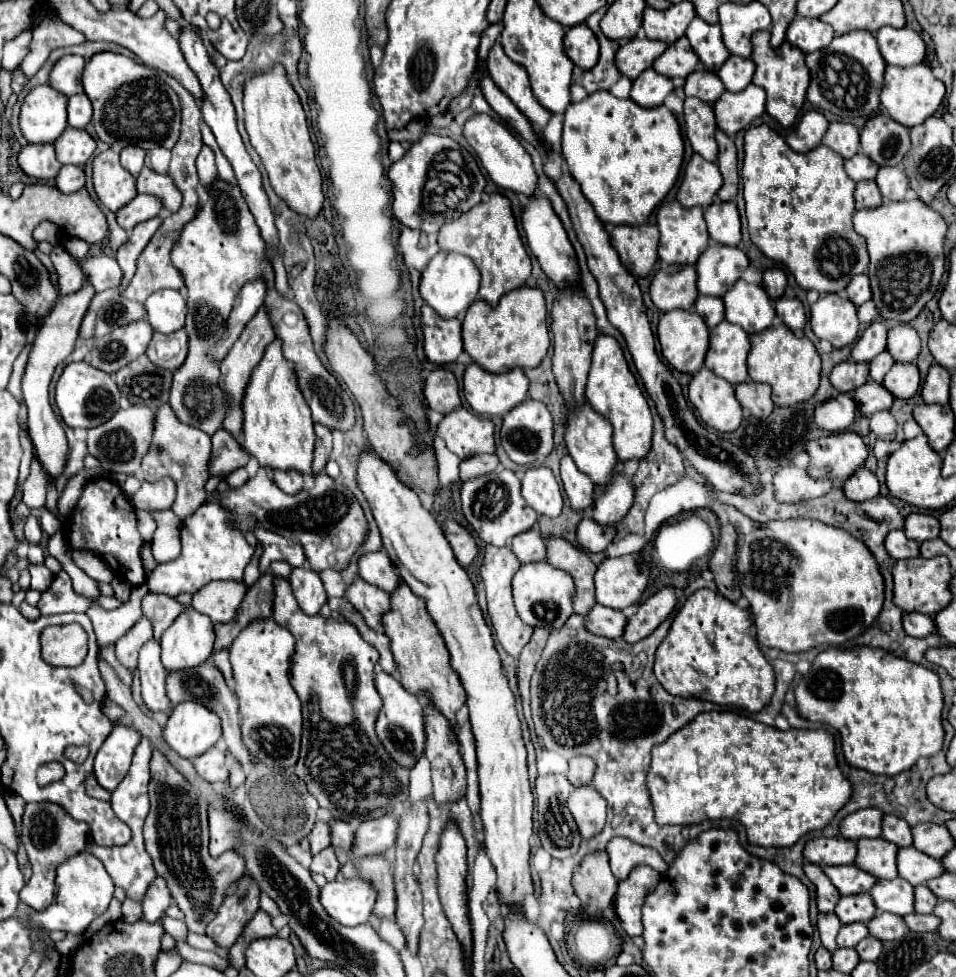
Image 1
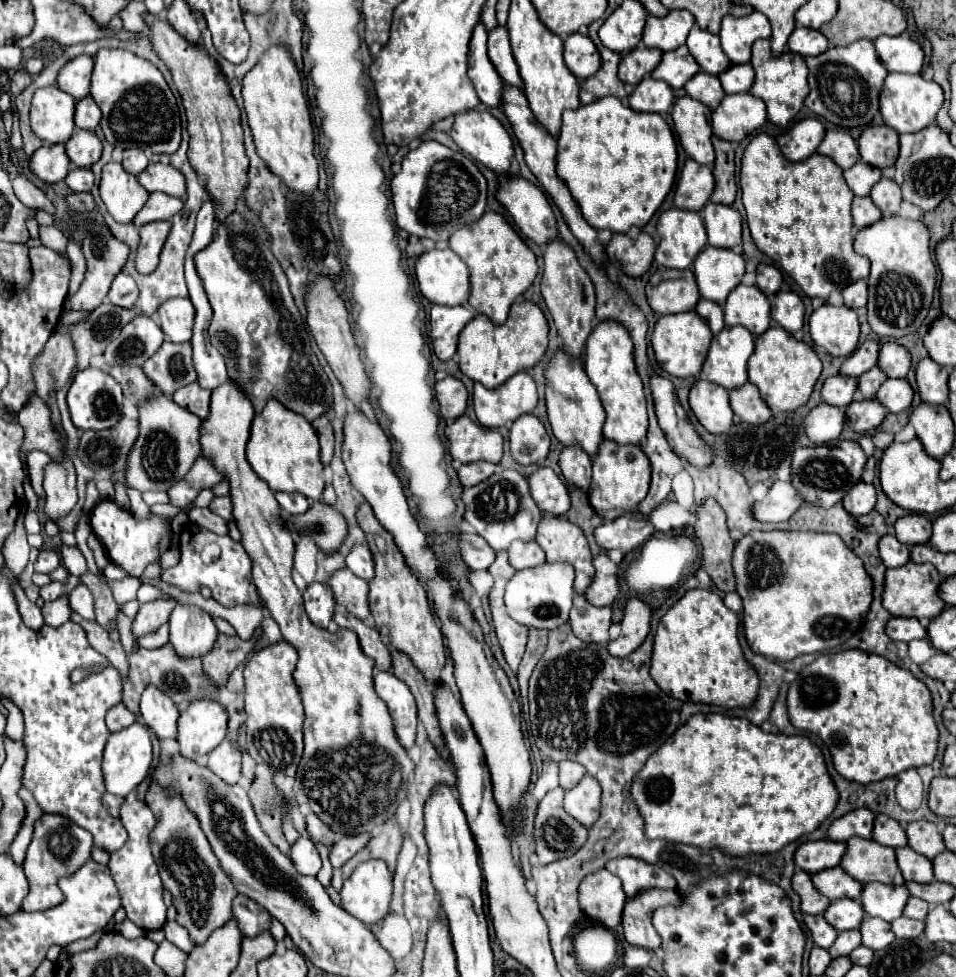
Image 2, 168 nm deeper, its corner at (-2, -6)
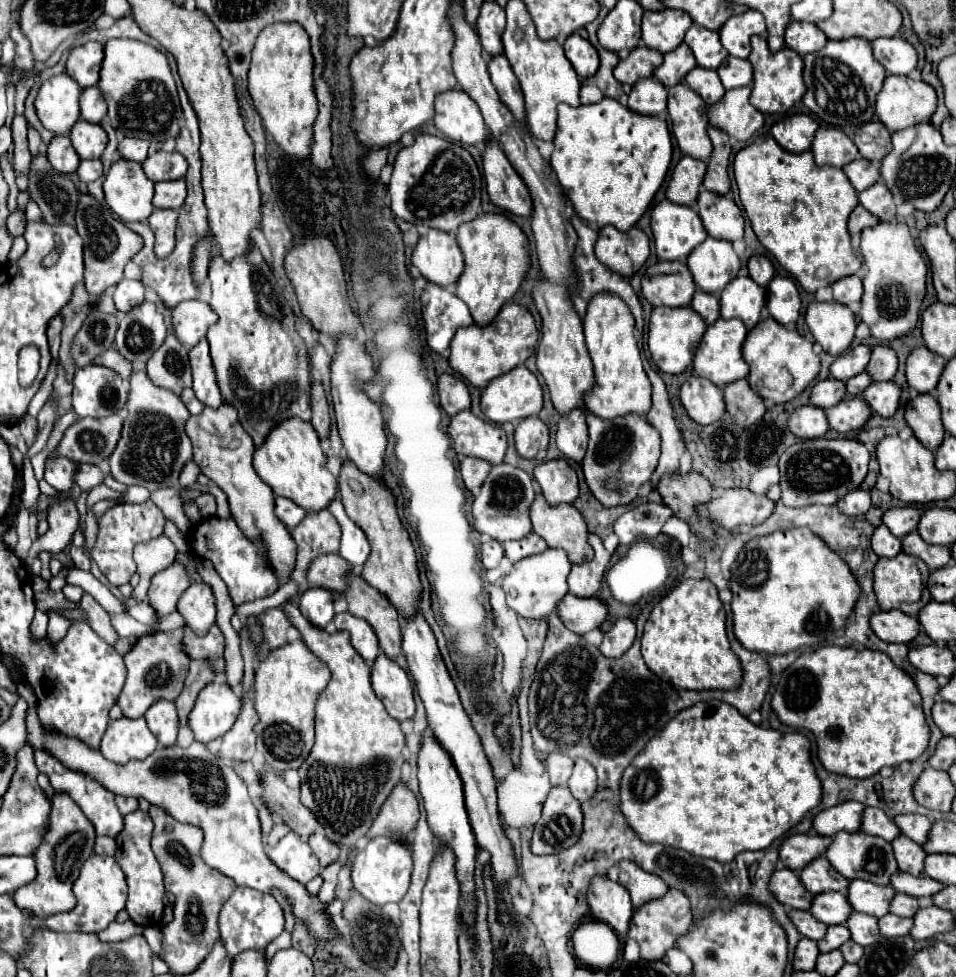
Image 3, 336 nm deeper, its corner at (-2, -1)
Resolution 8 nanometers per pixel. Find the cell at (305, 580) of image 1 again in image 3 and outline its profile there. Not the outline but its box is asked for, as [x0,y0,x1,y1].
[298,588,334,628]

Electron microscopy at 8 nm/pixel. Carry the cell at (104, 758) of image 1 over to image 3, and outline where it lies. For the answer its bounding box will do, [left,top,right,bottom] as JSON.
[100,718,156,764]

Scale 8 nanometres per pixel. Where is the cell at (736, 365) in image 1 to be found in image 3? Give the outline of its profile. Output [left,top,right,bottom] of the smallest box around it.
[694,320,748,388]

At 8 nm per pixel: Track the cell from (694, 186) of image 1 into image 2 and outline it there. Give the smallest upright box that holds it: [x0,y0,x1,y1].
[674,159,714,211]

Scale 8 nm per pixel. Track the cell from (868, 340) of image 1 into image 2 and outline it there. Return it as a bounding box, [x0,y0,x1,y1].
[840,341,880,377]

